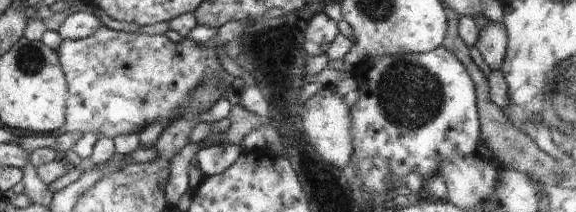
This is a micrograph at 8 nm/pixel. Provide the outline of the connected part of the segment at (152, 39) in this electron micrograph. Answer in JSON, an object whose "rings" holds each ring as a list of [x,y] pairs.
{"rings":[[[102,24],[87,38],[63,39],[57,54],[68,86],[66,121],[63,126],[63,131],[66,132],[98,133],[97,136],[113,139],[119,134],[140,133],[153,122],[165,126],[180,116],[179,109],[183,109],[192,100],[192,95],[208,75],[216,73],[222,90],[229,91],[228,95],[238,83],[224,70],[215,49],[200,46],[187,37],[182,42],[175,43],[165,34],[128,33],[107,28]]]}

